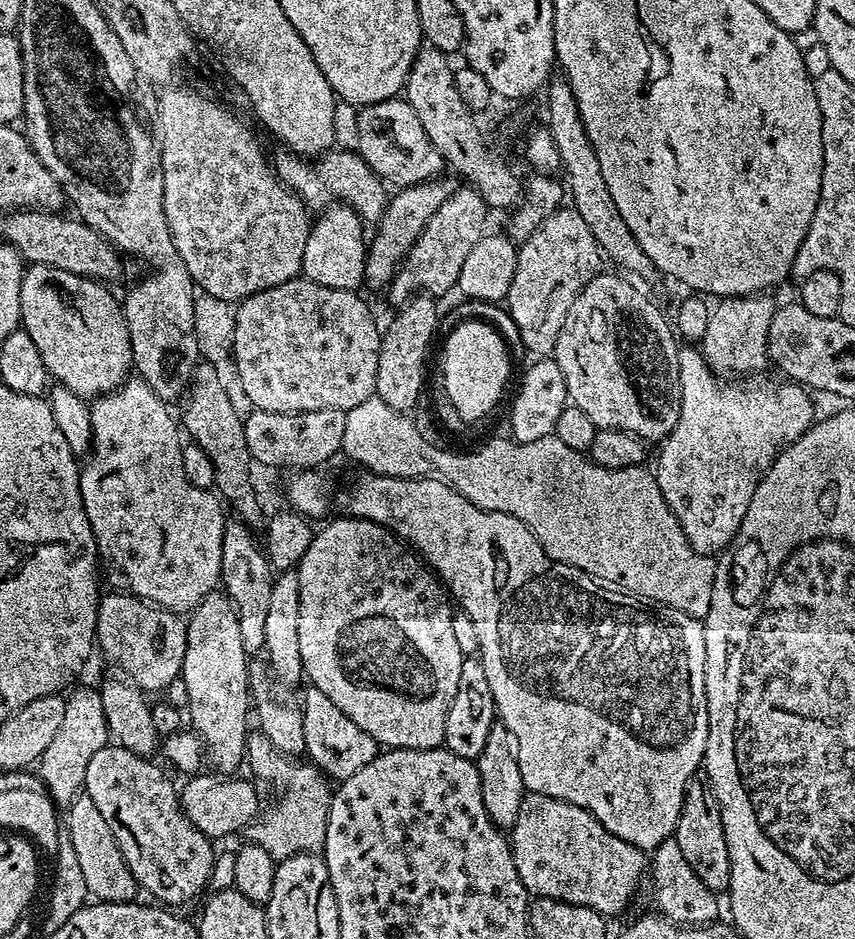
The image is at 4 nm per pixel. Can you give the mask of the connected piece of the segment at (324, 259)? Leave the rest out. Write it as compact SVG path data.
M333 202L311 221L306 238L306 250L302 254L300 267L303 279L330 290L356 292L359 284L365 283L364 265L366 263L366 236L364 240L365 221L350 205Z

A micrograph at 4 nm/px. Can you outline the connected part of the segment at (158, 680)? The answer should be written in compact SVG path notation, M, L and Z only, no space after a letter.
M115 590L101 595L100 608L96 612L96 639L98 648L104 651L104 656L112 664L121 668L121 673L127 674L132 683L143 688L145 693L160 692L168 688L172 683L177 683L178 677L184 671L184 655L186 654L187 623L177 613L162 608L148 601L133 596L127 592Z

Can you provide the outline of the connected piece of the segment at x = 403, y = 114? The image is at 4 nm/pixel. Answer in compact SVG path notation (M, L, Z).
M393 98L365 104L357 112L355 151L381 180L396 184L397 189L409 188L411 184L437 179L443 173L440 171L445 171L444 160L426 138L426 130L422 130L422 122L418 122L418 114L414 114L407 100Z

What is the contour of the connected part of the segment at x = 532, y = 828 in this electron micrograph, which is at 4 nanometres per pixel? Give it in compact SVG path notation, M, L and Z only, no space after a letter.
M541 792L525 795L518 818L510 829L510 843L518 878L529 894L593 908L605 918L618 915L631 902L640 879L646 876L646 856L641 849L607 832L584 808Z

